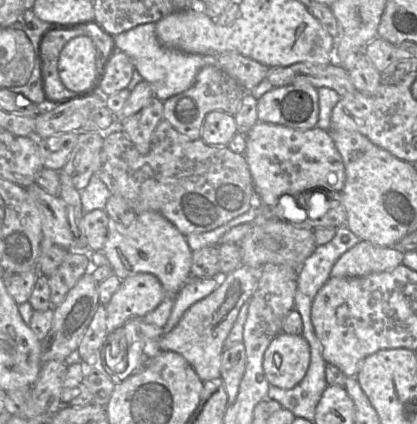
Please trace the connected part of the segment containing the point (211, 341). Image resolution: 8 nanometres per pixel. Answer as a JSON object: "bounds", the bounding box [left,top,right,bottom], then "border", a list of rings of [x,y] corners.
{"bounds":[159,265,259,381],"border":[[[241,265],[221,276],[219,285],[207,297],[193,304],[181,317],[175,328],[159,340],[161,351],[174,351],[192,366],[203,381],[220,378],[224,342],[230,333],[240,308],[249,302],[257,285],[259,271]]]}

